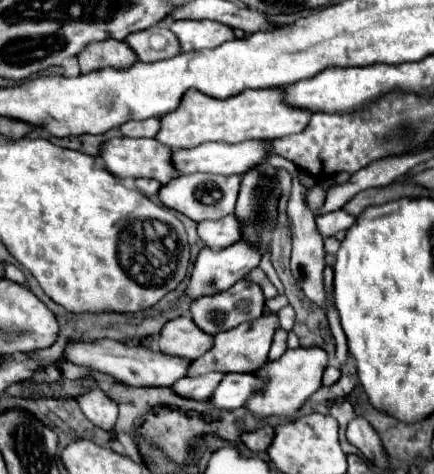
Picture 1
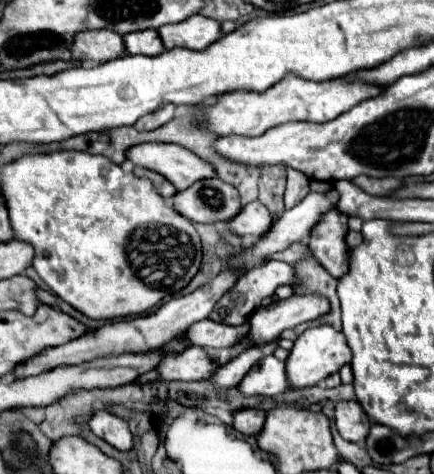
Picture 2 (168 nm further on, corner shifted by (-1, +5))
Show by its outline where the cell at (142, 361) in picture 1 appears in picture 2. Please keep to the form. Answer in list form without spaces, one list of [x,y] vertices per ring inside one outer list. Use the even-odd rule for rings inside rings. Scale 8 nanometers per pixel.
[[[187,347],[181,353],[161,355],[155,371],[163,381],[201,381],[211,371],[215,371],[217,363],[201,347]]]

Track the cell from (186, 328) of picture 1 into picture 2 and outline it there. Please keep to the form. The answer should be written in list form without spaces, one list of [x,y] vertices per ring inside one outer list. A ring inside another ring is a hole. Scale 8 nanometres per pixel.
[[[203,319],[187,329],[183,335],[183,341],[197,347],[231,347],[241,337],[243,331],[247,331],[247,323],[243,327],[223,327],[221,323],[211,323],[209,319]]]

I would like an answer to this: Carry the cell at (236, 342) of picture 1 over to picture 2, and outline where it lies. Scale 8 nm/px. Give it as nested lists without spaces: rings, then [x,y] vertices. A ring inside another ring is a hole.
[[[291,295],[289,299],[279,299],[249,317],[249,329],[243,339],[251,339],[255,347],[263,347],[277,341],[281,331],[317,319],[327,311],[329,303],[321,295]]]

